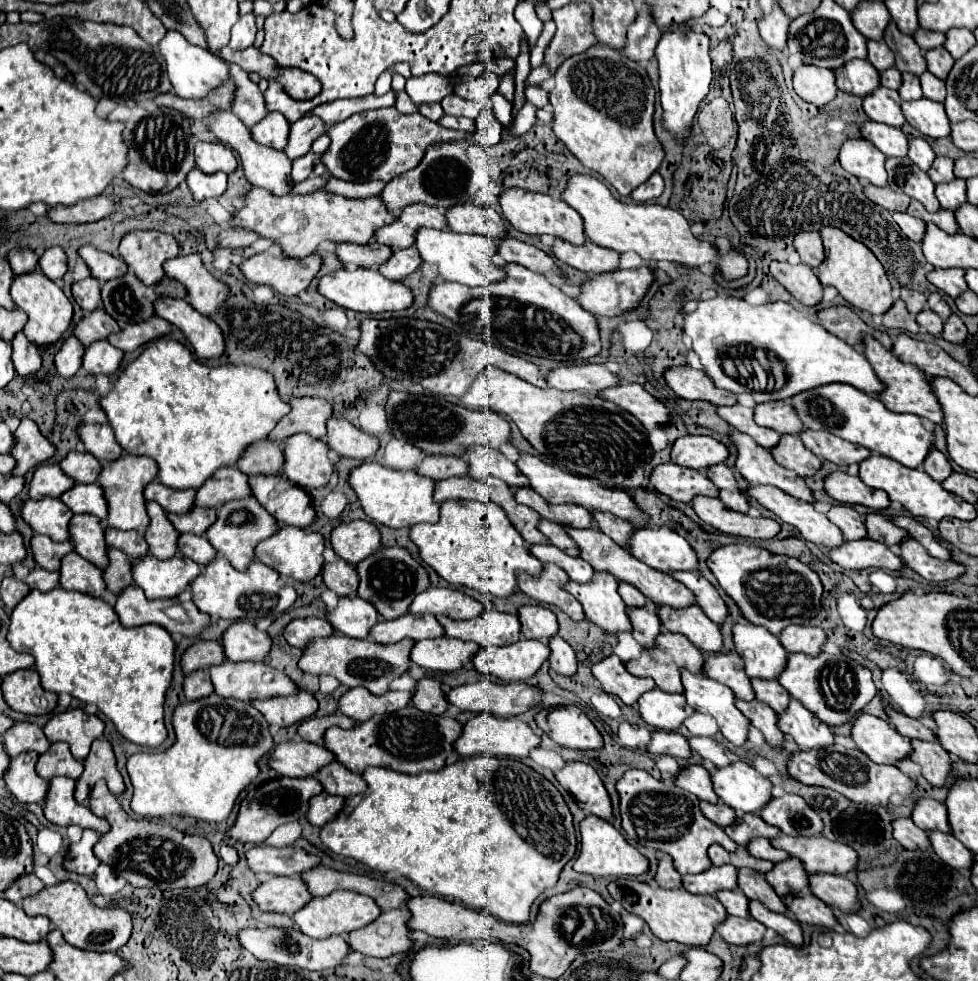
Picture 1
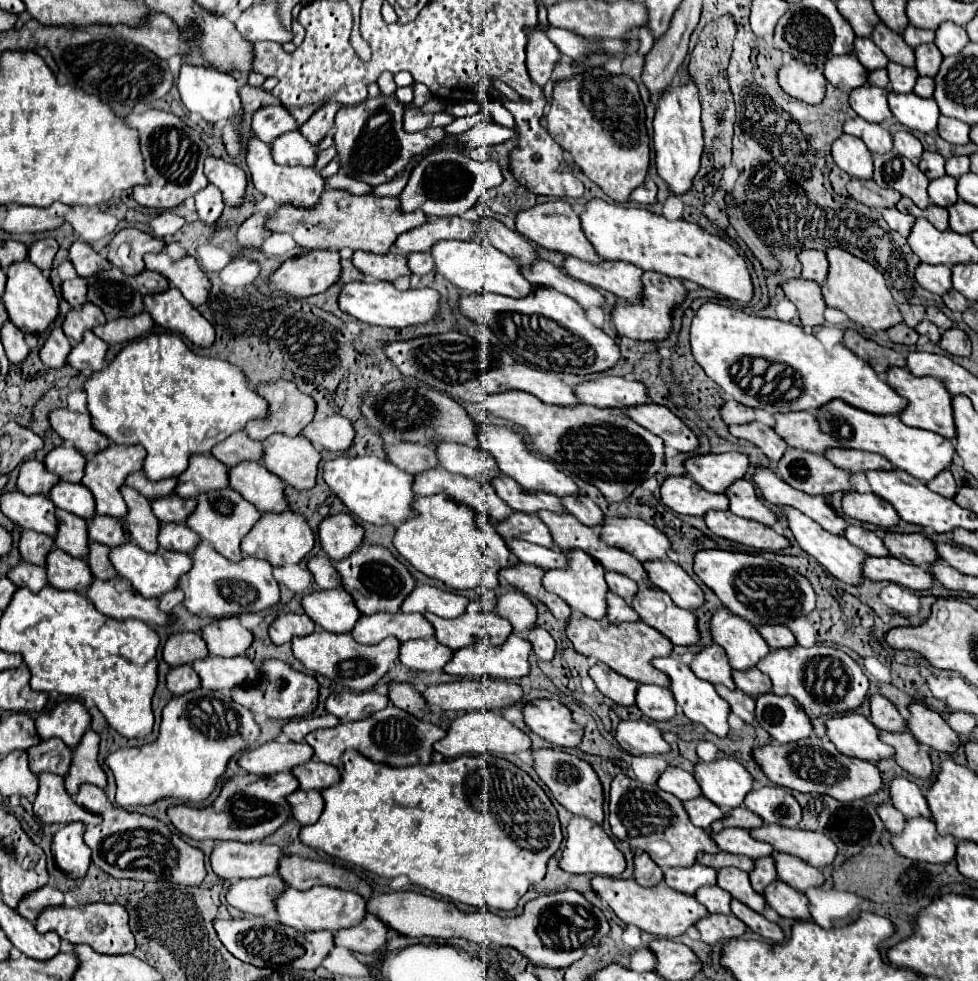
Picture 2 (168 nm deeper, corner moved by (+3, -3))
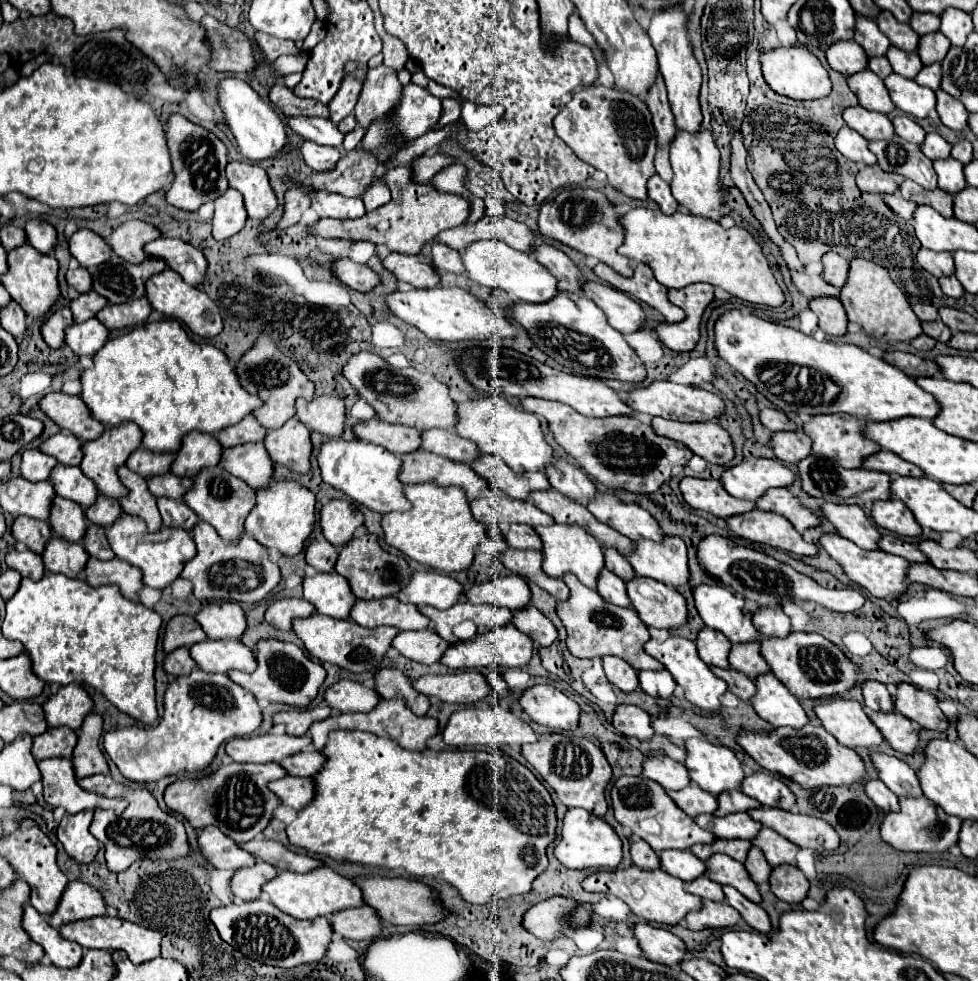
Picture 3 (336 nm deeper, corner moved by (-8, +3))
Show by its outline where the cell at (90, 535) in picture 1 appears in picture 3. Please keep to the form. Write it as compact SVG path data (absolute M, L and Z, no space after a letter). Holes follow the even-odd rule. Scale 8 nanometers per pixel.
M56 497L50 511L50 525L58 537L80 543L84 539L88 521L84 509L78 503L68 501L64 497Z

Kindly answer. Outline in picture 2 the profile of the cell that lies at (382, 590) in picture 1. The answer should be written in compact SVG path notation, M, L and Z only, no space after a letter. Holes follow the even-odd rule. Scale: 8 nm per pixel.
M363 543L357 551L353 551L353 555L337 561L335 569L341 575L343 589L353 597L357 609L363 615L371 615L375 611L397 613L401 603L405 601L405 595L409 595L409 591L413 591L413 587L415 587L415 579L405 569L405 565L399 563L389 553L389 549L385 549L381 545L365 545Z

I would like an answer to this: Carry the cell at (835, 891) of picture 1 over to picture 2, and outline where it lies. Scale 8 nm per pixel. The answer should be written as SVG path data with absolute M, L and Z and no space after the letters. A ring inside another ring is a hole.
M773 851L773 861L775 861L775 871L777 871L777 879L785 881L787 885L805 891L809 887L819 887L823 885L823 875L819 869L807 865L805 861L781 853L781 851Z

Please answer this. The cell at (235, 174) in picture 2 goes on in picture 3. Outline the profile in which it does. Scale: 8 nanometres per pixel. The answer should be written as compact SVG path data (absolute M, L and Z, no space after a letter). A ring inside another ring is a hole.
M230 161L226 165L226 177L230 187L242 193L248 217L264 219L276 209L278 201L268 183L268 175L256 163L252 165L250 161Z

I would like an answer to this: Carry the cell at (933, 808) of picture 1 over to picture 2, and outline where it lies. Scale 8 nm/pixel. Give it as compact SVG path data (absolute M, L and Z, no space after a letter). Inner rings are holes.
M895 777L889 783L889 797L895 809L899 809L907 819L911 817L931 817L931 811L927 807L927 799L923 797L921 789L905 779L905 777Z

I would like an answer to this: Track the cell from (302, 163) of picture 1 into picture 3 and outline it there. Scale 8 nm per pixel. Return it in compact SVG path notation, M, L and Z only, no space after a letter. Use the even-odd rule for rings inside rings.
M356 127L354 131L350 131L346 137L344 137L344 143L342 143L342 153L350 153L352 149L356 149L356 145L360 143L360 139L364 137L364 129Z

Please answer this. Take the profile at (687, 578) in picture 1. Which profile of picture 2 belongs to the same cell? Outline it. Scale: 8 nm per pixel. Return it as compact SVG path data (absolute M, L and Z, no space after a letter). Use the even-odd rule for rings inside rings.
M667 557L667 559L659 559L659 561L655 561L655 559L643 561L643 569L647 571L647 579L655 587L669 593L669 597L673 599L673 603L677 607L695 611L703 603L701 587L673 559Z

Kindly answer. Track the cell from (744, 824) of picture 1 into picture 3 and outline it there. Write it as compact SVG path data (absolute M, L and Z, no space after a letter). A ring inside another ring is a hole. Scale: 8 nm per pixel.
M742 791L736 793L720 793L718 797L718 809L716 809L716 817L726 817L732 813L742 813L748 809L756 809L760 807L758 801L754 801L752 797L746 797Z

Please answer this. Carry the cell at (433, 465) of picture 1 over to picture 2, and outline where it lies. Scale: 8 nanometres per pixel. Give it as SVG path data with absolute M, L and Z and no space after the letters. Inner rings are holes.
M417 443L385 445L385 455L393 465L397 465L403 471L409 471L411 475L437 467L437 455L427 445L417 445Z

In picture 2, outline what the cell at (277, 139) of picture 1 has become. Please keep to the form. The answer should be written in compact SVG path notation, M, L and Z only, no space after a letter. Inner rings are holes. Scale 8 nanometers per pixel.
M291 131L273 141L273 159L279 165L307 165L317 161L317 147L311 145L299 131Z

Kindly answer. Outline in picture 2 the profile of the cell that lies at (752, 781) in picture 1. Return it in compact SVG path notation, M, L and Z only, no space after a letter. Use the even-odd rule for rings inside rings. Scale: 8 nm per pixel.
M729 757L699 761L695 763L693 775L701 787L703 797L713 801L723 811L741 807L745 795L753 789L753 777L749 771Z

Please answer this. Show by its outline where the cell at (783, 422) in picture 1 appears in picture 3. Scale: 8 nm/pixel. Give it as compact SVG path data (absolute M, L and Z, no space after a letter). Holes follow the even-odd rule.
M844 413L812 415L810 421L804 423L804 433L808 433L808 437L812 439L812 453L828 457L828 459L836 461L838 465L844 465L844 467L850 467L850 469L860 467L864 455L880 451L880 445L876 445L874 441L862 437L860 421L856 421L854 417L844 415Z

